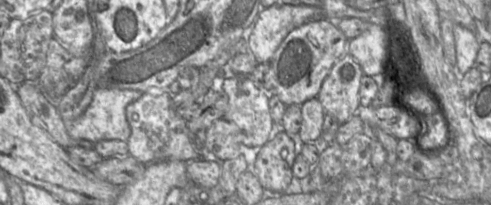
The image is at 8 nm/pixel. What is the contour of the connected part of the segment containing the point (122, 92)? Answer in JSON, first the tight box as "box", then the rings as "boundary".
{"box":[67,88,143,143],"boundary":[[[98,88],[83,114],[67,124],[69,135],[74,142],[82,139],[93,143],[113,139],[127,142],[131,135],[131,128],[126,117],[126,107],[137,101],[143,94],[138,90]]]}

